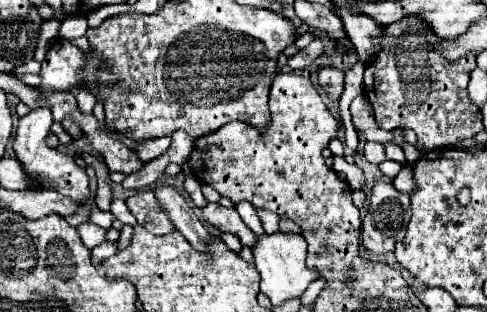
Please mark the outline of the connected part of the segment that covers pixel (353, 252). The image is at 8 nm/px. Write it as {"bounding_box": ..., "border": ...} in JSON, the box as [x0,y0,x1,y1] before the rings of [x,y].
{"bounding_box":[190,73,360,283],"border":[[[278,73],[274,77],[270,109],[272,121],[266,129],[234,121],[196,139],[190,155],[196,179],[230,197],[234,205],[246,199],[254,207],[270,209],[296,221],[308,243],[308,267],[328,283],[342,283],[342,271],[354,269],[354,263],[360,261],[360,215],[352,205],[348,183],[338,179],[322,157],[322,149],[338,135],[340,123],[332,117],[308,77],[296,73]]]}

